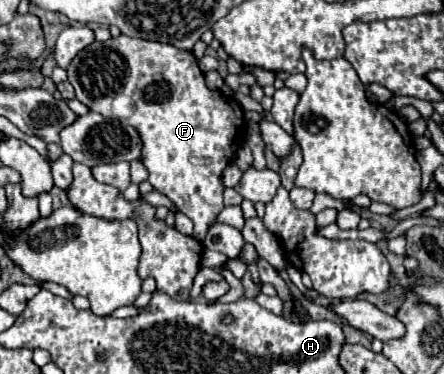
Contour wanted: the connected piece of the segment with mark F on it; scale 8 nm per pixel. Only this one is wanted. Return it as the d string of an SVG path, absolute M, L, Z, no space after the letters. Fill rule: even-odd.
M118 35L106 43L94 41L80 51L68 67L68 81L76 89L76 99L92 111L128 123L140 131L140 137L144 139L142 163L150 173L150 185L194 221L192 237L204 241L208 227L222 211L222 171L234 159L244 141L246 125L240 105L222 91L212 91L206 87L204 73L200 71L192 51L182 51L158 41L134 39L128 35Z

